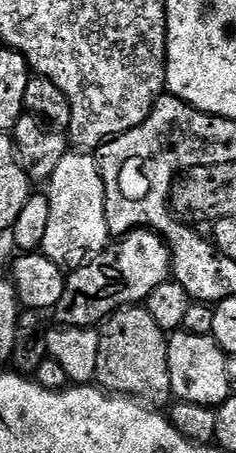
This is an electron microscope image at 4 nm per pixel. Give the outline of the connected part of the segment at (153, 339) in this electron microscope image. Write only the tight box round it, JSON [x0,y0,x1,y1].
[95,305,173,408]

